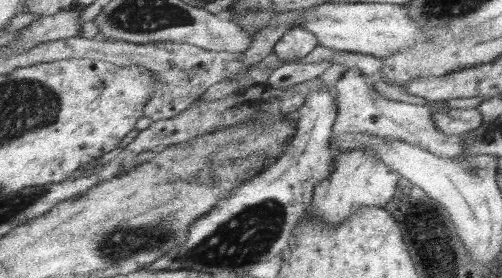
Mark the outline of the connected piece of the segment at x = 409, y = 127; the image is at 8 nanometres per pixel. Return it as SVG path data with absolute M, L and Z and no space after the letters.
M360 68L346 70L336 82L338 89L338 118L334 124L333 136L342 133L367 132L383 137L396 137L418 147L434 153L438 157L455 158L456 156L468 156L464 152L464 142L461 136L442 134L432 124L431 111L424 105L410 104L389 100L378 92L374 86L374 80Z

